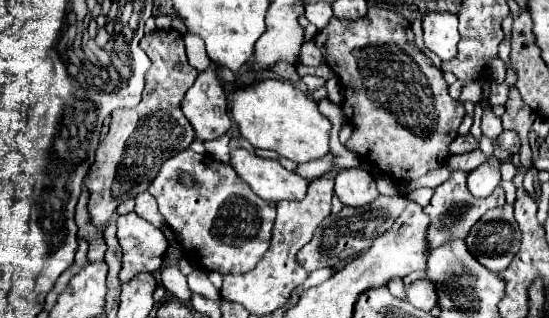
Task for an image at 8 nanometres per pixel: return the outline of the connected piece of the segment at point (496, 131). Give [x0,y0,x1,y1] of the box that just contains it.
[482,99,504,137]

